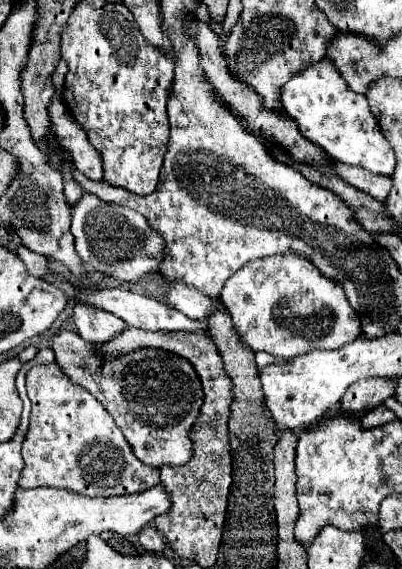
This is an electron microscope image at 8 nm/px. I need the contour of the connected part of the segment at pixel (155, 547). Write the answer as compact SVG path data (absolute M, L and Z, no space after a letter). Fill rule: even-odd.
M148 525L146 529L142 529L142 533L138 535L138 541L150 553L164 553L164 541L154 525Z

